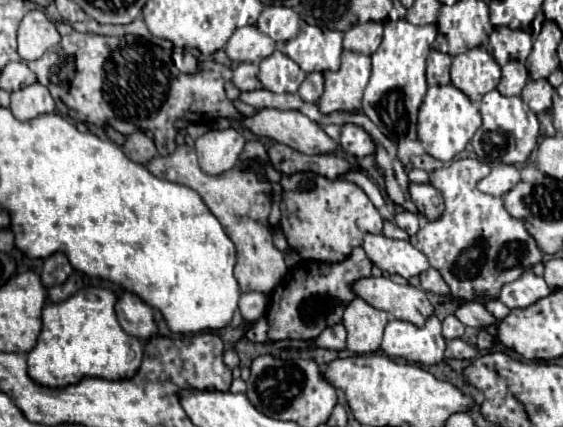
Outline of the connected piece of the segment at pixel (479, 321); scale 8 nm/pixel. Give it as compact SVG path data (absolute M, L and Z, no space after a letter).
M470 301L470 303L466 303L466 305L460 305L454 315L456 315L464 325L478 327L478 329L498 323L498 319L494 319L492 313L488 313L488 309L486 309L482 303L478 303L478 301Z

